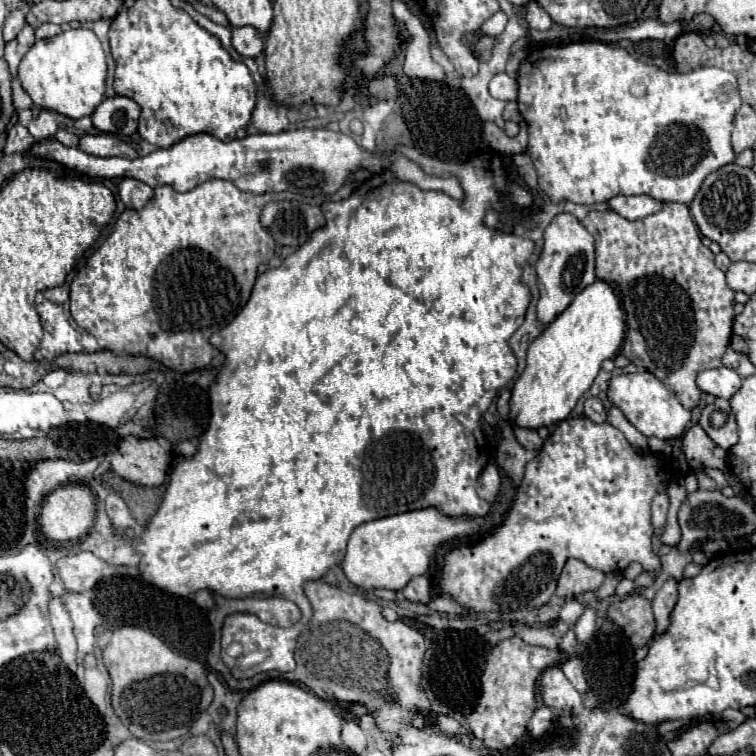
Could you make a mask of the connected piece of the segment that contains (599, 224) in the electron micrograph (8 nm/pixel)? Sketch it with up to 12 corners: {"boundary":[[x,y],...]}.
{"boundary":[[682,203],[590,211],[620,355],[686,409],[722,365],[734,291]]}

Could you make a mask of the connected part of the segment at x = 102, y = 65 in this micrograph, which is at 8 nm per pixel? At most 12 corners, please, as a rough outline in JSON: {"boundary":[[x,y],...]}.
{"boundary":[[94,31],[36,41],[18,79],[38,107],[90,117],[104,99]]}

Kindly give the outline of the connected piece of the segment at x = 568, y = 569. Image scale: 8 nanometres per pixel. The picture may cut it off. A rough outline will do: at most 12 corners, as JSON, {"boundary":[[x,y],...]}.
{"boundary":[[568,559],[556,595],[566,599],[596,591],[604,573]]}

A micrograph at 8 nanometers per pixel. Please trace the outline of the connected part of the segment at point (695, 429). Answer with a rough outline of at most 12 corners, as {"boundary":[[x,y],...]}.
{"boundary":[[692,425],[682,449],[692,469],[726,469],[728,453]]}

